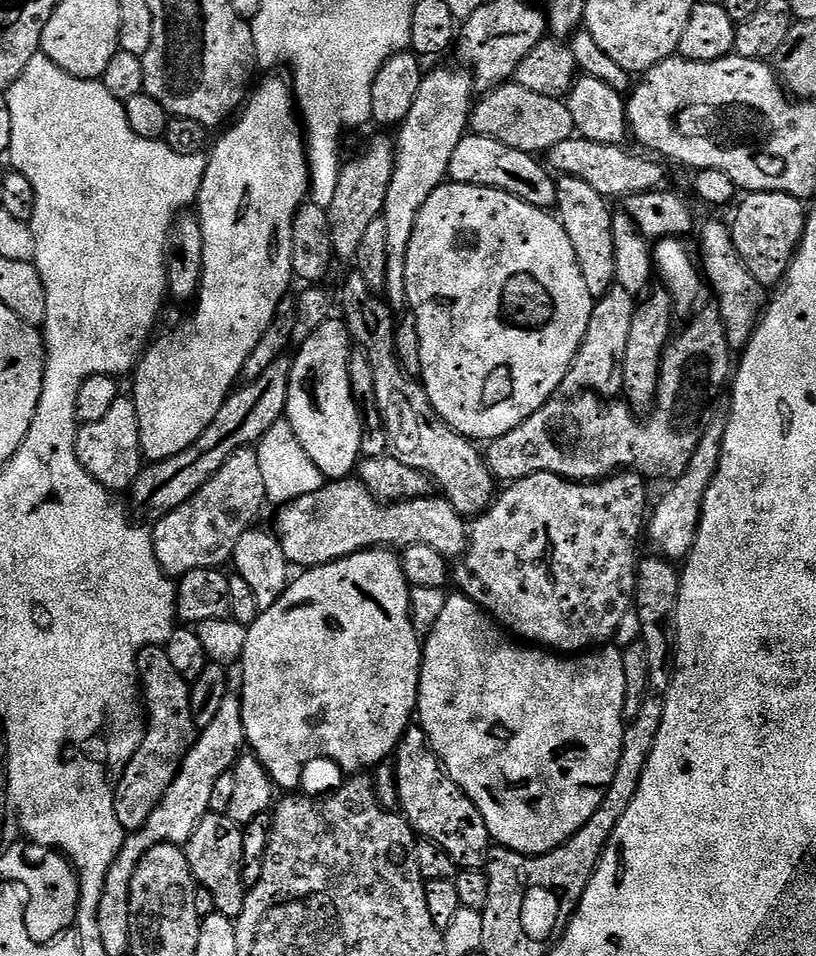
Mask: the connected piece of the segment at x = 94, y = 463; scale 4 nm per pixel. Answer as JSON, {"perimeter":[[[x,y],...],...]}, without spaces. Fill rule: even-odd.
{"perimeter":[[[122,394],[110,406],[108,413],[99,422],[80,424],[76,430],[76,460],[102,486],[111,492],[124,494],[131,489],[145,463],[140,450],[140,423],[135,399]]]}

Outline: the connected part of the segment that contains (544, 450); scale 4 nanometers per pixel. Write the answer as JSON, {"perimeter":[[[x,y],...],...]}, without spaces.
{"perimeter":[[[715,307],[705,312],[697,311],[692,321],[684,329],[675,333],[674,339],[664,352],[664,362],[660,371],[660,390],[654,407],[647,413],[645,420],[639,420],[637,413],[627,403],[605,402],[594,392],[586,392],[571,398],[553,398],[544,404],[526,422],[522,422],[505,436],[491,441],[486,448],[488,468],[497,481],[515,482],[524,476],[539,472],[550,472],[567,480],[595,482],[617,472],[631,470],[645,478],[674,482],[690,466],[698,444],[708,428],[713,427],[712,415],[720,395],[725,395],[734,372],[734,349],[728,345],[724,322]]]}

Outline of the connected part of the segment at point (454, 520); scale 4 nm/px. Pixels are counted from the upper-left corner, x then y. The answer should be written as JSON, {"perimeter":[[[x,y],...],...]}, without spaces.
{"perimeter":[[[345,478],[325,482],[314,494],[302,494],[302,498],[291,500],[283,505],[276,516],[274,535],[280,540],[282,550],[286,554],[289,565],[297,569],[307,570],[323,564],[333,564],[344,556],[355,552],[364,552],[367,548],[406,549],[410,546],[434,546],[438,554],[449,558],[463,557],[468,551],[470,539],[469,521],[454,506],[445,500],[443,495],[419,496],[413,500],[385,502],[378,500],[376,495],[362,483],[359,478]]]}

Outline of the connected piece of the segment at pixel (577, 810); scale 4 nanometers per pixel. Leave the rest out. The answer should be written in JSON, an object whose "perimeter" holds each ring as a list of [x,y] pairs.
{"perimeter":[[[454,592],[447,595],[442,615],[424,642],[417,700],[418,722],[427,734],[432,751],[444,765],[445,772],[476,803],[480,813],[490,818],[493,841],[510,849],[511,852],[521,852],[524,856],[545,856],[546,853],[553,852],[555,848],[565,844],[574,834],[578,834],[578,830],[582,830],[582,826],[586,826],[586,822],[594,818],[598,806],[604,801],[604,793],[614,782],[624,745],[627,694],[624,653],[621,649],[615,646],[600,646],[595,650],[585,650],[579,654],[557,654],[540,646],[521,646],[480,605],[464,593]]]}

